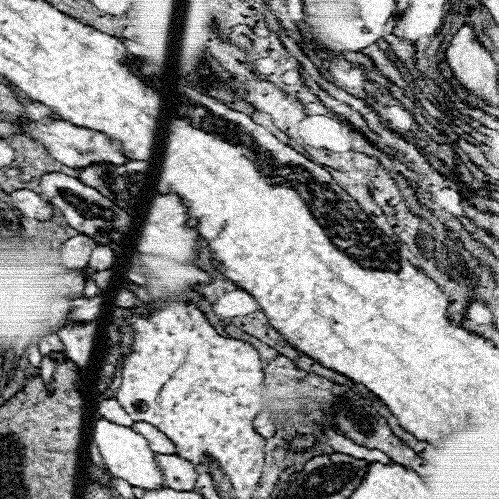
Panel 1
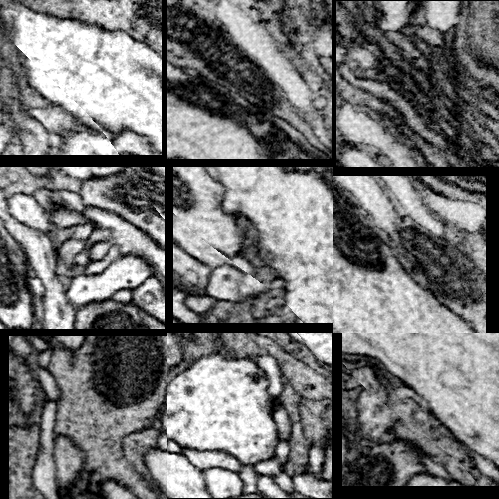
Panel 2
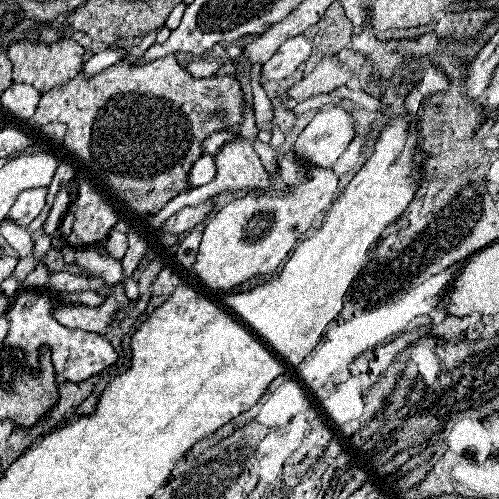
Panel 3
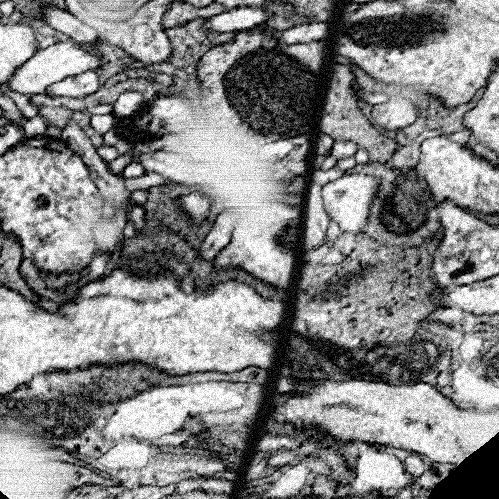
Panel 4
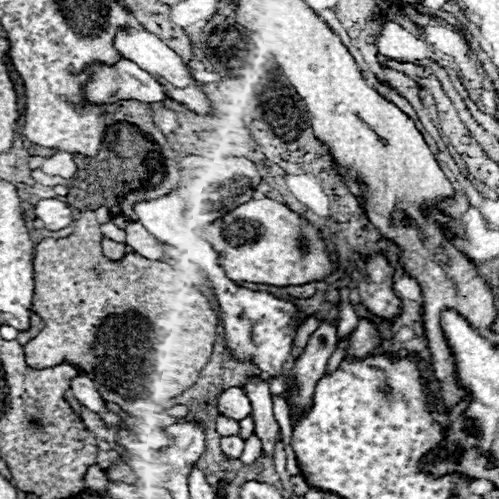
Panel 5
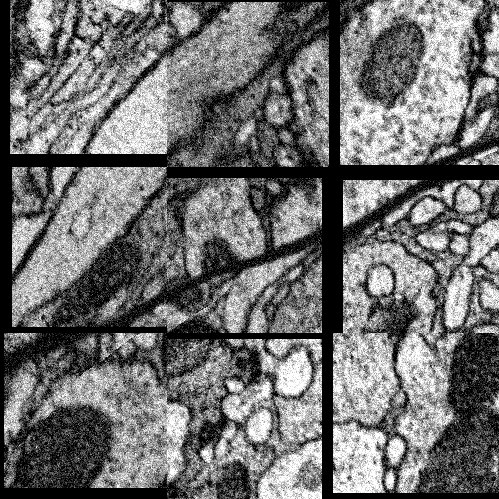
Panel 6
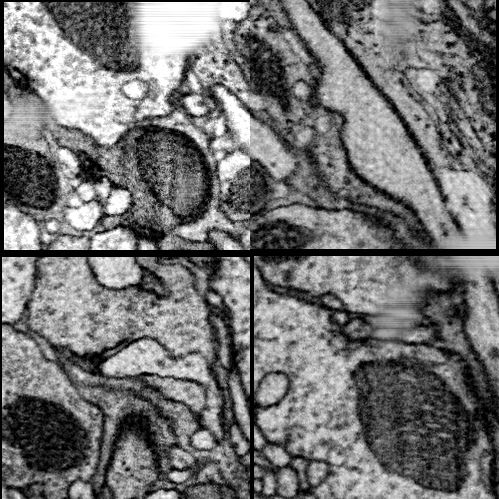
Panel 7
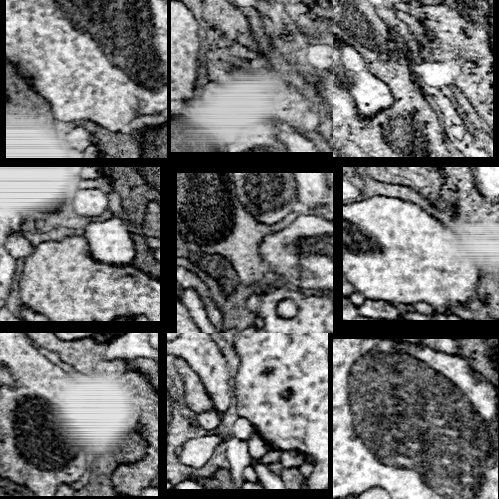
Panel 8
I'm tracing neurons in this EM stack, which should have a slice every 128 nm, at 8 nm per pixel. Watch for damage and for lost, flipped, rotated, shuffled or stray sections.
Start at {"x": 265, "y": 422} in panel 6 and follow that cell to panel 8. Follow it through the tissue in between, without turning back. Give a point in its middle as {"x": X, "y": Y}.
{"x": 86, "y": 203}

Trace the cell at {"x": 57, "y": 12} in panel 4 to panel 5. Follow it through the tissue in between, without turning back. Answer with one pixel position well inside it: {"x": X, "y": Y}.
{"x": 203, "y": 498}

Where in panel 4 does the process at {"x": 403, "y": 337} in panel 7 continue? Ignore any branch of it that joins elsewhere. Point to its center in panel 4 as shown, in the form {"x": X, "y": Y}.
{"x": 106, "y": 233}

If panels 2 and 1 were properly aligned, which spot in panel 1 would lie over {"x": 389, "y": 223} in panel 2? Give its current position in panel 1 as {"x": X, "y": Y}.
{"x": 400, "y": 220}

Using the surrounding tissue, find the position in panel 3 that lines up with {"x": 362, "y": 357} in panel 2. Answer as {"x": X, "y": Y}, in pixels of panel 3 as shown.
{"x": 117, "y": 351}

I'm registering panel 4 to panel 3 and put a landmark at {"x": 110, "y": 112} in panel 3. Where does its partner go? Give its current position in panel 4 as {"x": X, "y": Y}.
{"x": 268, "y": 52}

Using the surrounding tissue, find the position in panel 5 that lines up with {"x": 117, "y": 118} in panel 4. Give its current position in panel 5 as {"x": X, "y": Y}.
{"x": 244, "y": 438}

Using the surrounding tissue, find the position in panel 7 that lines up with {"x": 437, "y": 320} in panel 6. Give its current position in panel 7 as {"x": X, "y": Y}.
{"x": 119, "y": 403}

